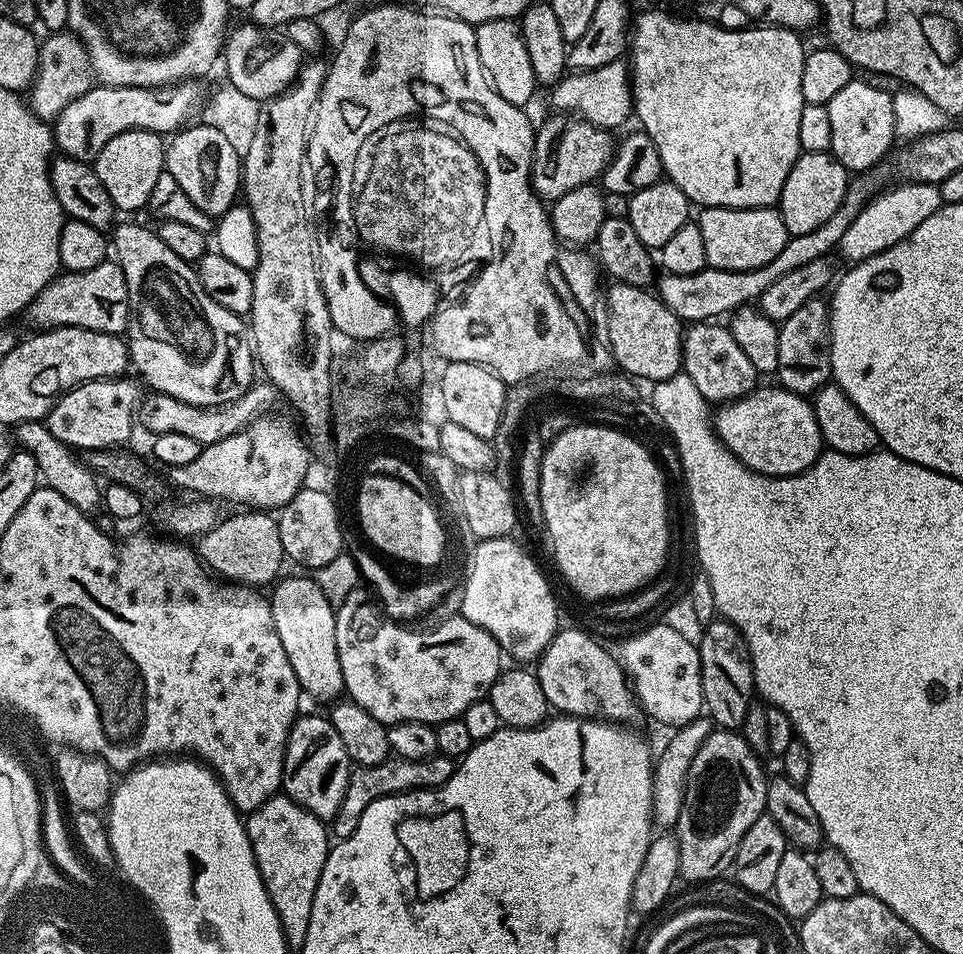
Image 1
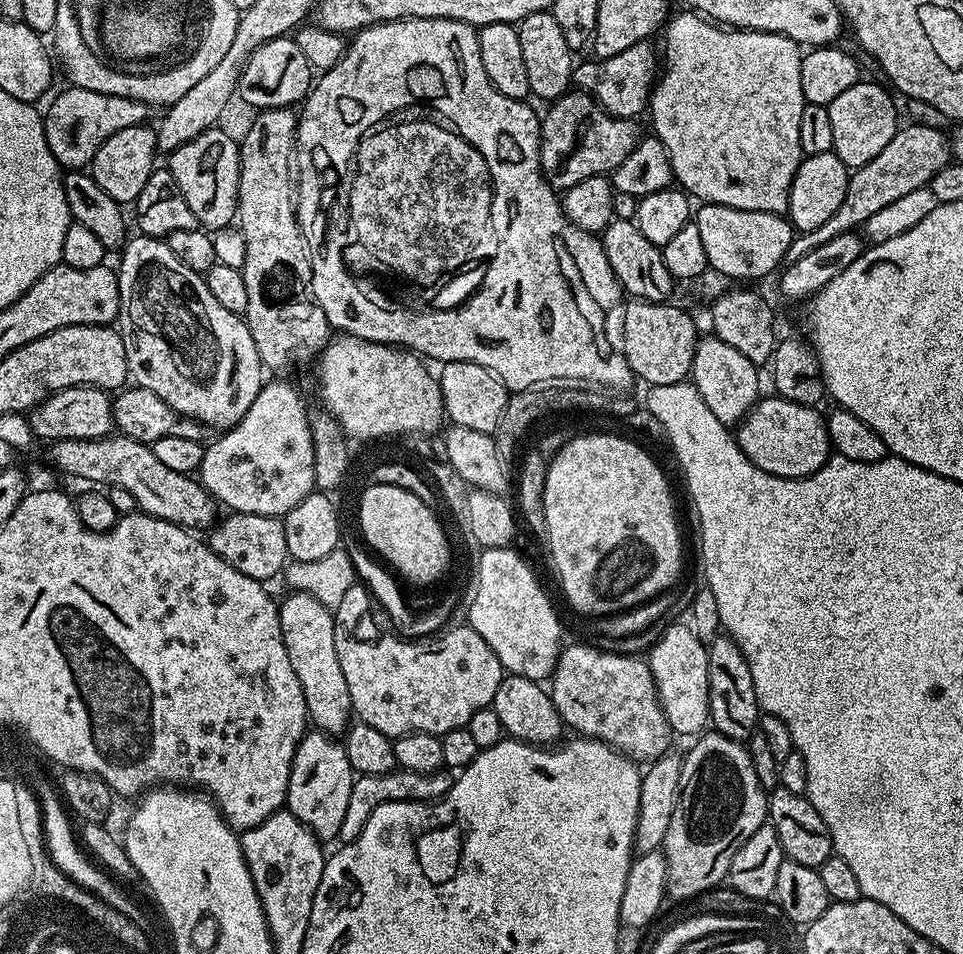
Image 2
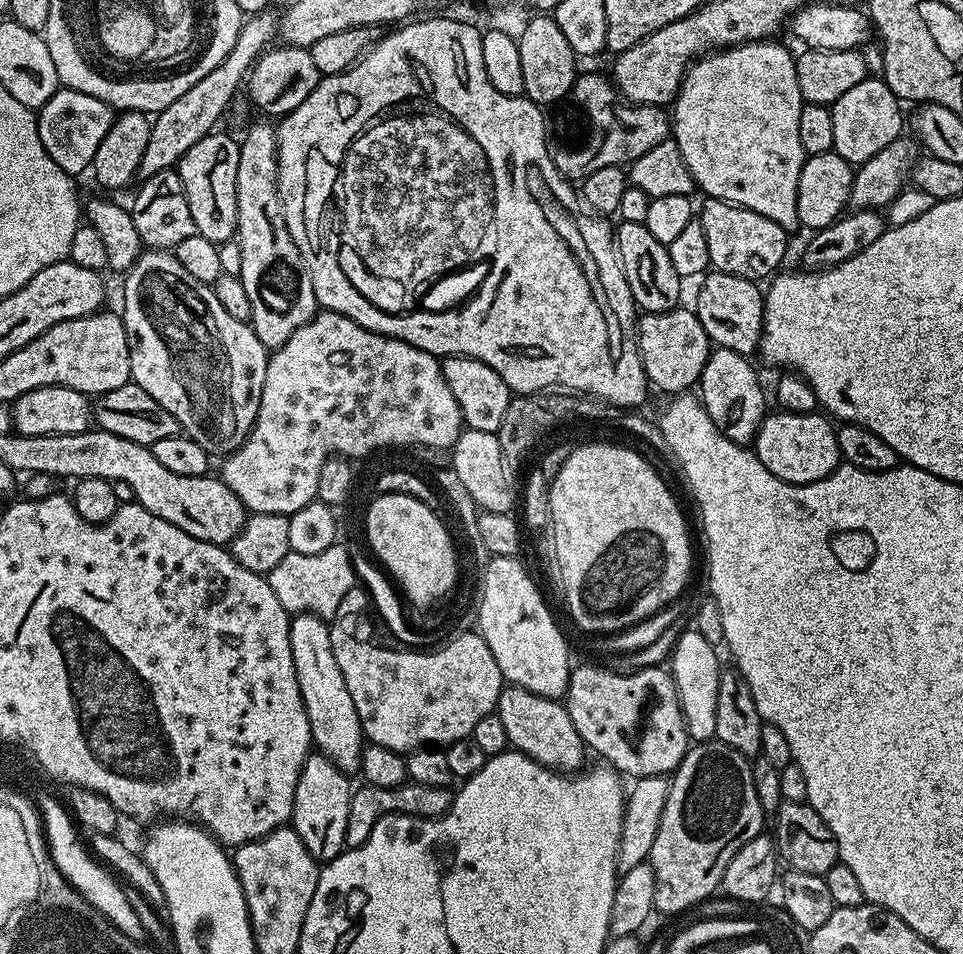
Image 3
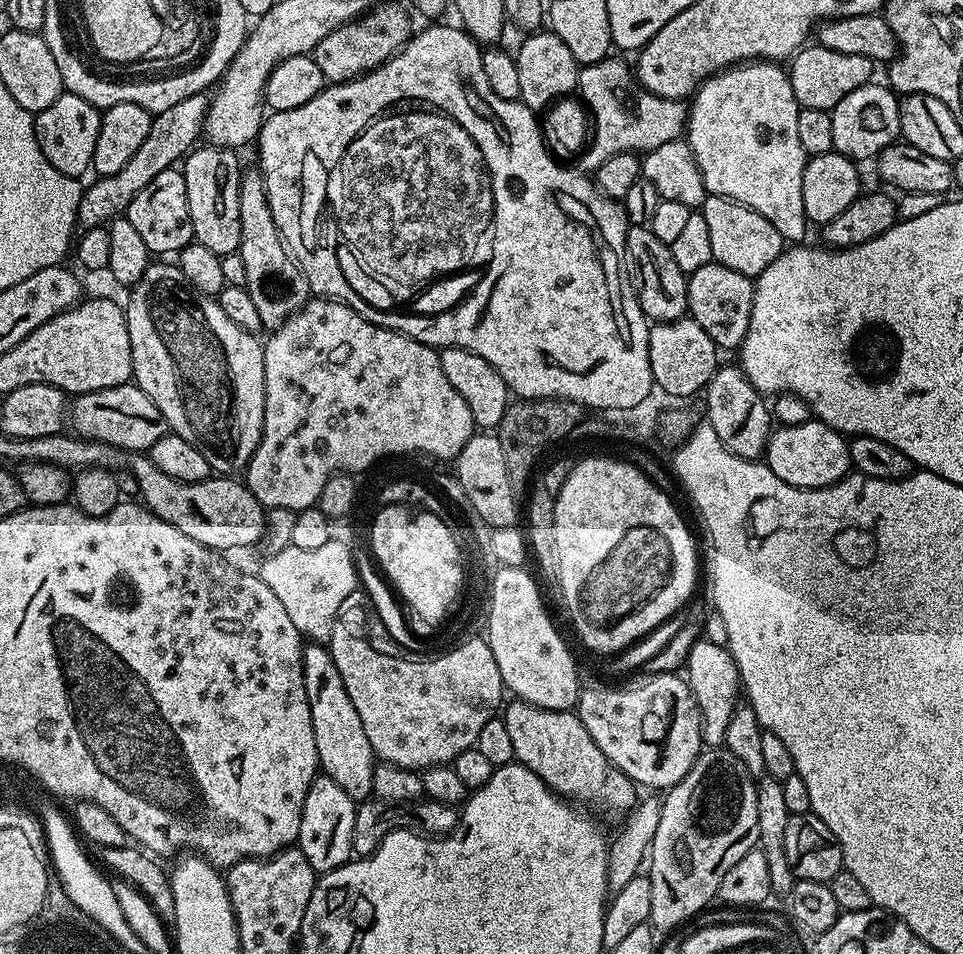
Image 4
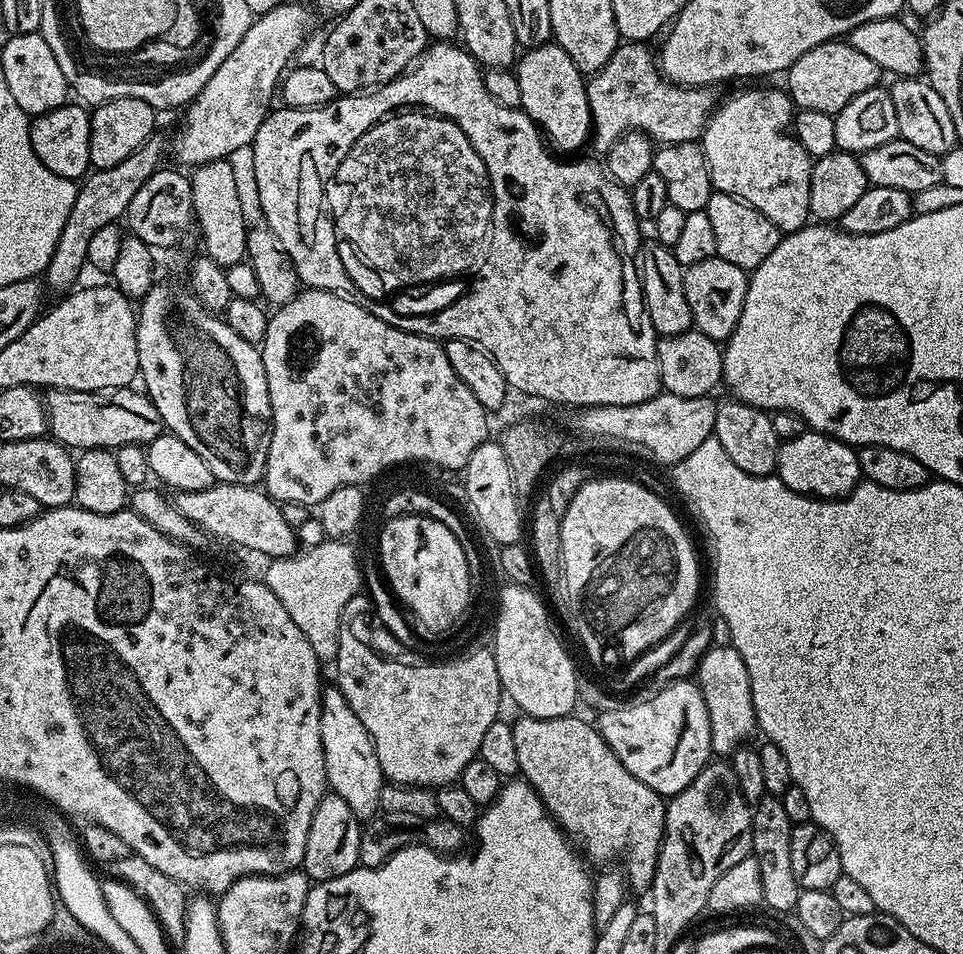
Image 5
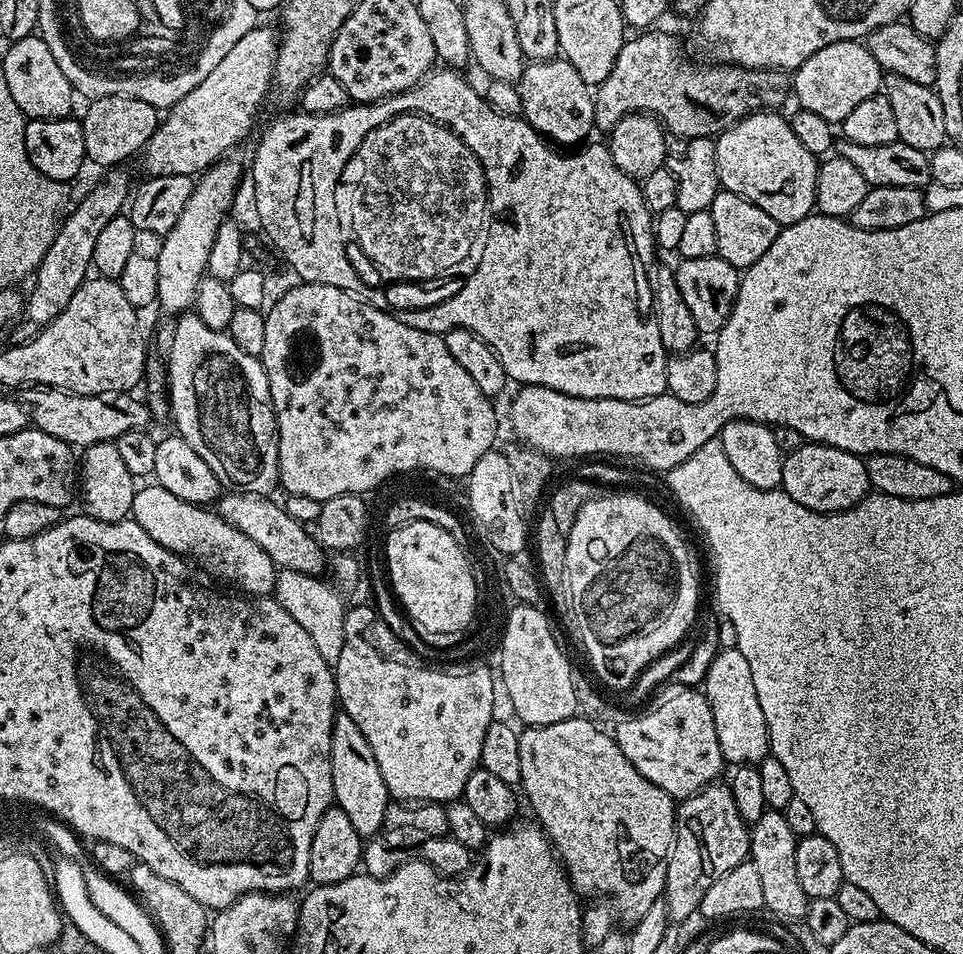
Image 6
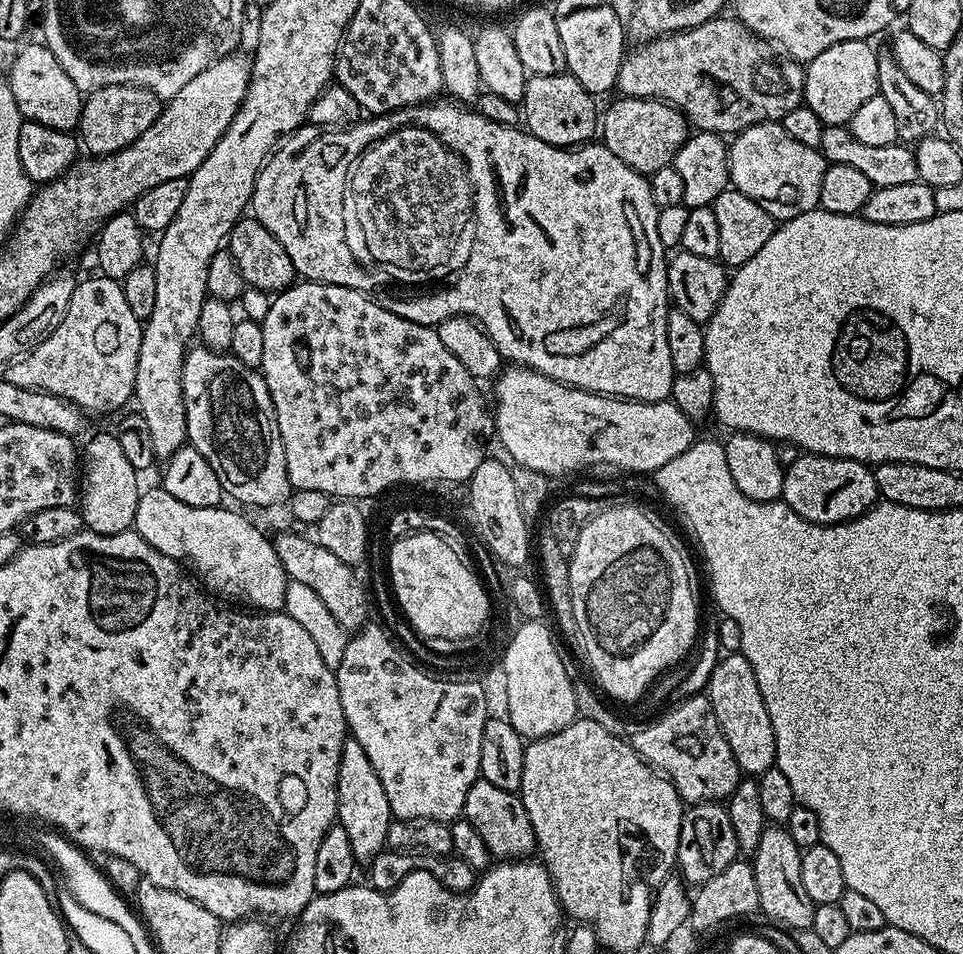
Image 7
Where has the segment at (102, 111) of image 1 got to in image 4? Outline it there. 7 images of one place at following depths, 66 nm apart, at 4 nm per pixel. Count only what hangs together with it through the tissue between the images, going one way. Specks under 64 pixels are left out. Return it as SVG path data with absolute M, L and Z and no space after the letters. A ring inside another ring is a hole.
M65 90L61 91L57 100L50 102L50 106L46 106L46 110L35 113L38 146L42 146L42 154L50 158L50 166L54 166L54 170L80 178L84 171L87 173L91 169L101 115L102 112L85 99Z

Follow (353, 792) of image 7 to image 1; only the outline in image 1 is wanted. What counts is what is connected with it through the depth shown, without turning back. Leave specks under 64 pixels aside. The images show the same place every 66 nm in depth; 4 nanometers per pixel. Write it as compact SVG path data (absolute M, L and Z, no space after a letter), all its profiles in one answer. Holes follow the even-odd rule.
M285 575L275 581L273 592L270 592L274 630L278 630L278 638L282 638L282 650L286 650L290 666L294 666L301 693L316 700L336 702L345 695L342 666L338 662L336 608L311 575L302 575L306 576Z

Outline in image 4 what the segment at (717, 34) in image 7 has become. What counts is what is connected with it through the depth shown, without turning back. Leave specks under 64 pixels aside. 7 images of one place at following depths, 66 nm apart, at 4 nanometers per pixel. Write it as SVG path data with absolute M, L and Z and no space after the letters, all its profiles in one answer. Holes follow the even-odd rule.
M612 59L585 64L578 72L578 96L594 125L590 143L578 156L579 167L588 174L595 173L596 168L602 166L606 158L614 158L614 154L643 154L665 142L681 139L686 132L688 108L685 101L650 94L634 79L633 69L629 65L627 68L622 61Z

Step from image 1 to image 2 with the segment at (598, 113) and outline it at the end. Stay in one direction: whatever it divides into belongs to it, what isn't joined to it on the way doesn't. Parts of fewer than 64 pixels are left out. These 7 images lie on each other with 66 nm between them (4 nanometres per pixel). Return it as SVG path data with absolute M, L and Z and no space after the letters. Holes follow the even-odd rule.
M651 43L635 44L630 50L622 50L622 54L614 54L614 58L606 58L592 64L577 63L572 69L572 82L579 91L590 92L604 111L611 116L617 116L623 120L631 120L639 117L639 112L649 107L652 90L658 79L658 52L651 48Z

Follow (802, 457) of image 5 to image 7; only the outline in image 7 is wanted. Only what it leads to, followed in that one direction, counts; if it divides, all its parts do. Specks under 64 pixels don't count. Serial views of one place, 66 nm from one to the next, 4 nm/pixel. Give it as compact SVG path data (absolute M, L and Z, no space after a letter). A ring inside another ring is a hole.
M801 454L784 470L782 499L799 519L815 524L841 524L858 518L881 499L872 468L857 460L835 460L832 456Z

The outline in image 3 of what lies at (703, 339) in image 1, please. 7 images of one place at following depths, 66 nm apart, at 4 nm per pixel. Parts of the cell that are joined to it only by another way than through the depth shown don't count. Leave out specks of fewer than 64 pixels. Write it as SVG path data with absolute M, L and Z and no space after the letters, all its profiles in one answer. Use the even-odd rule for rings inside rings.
M716 348L709 355L700 375L698 399L704 405L706 414L710 414L714 426L718 426L718 430L722 430L722 434L726 434L734 446L751 445L766 415L764 388L752 369L752 362L749 357L734 350Z

